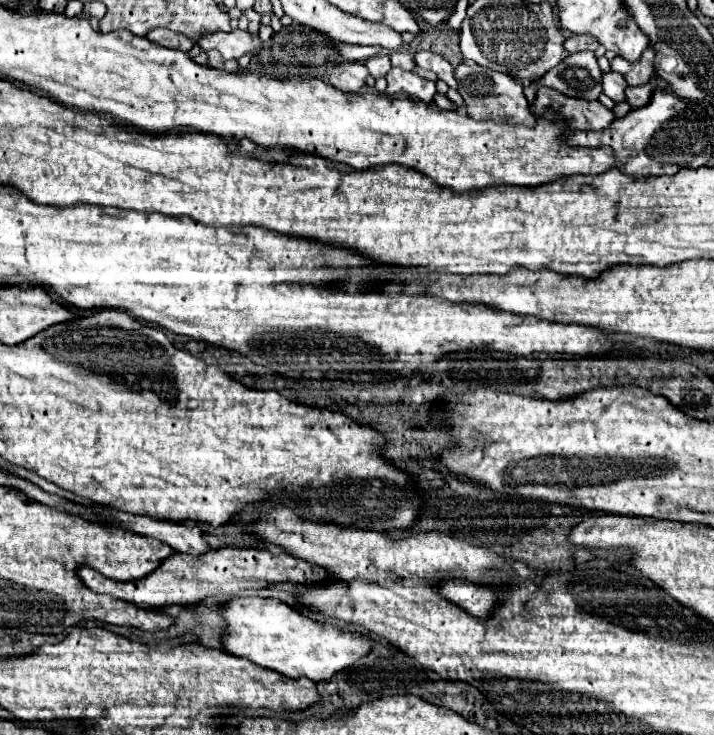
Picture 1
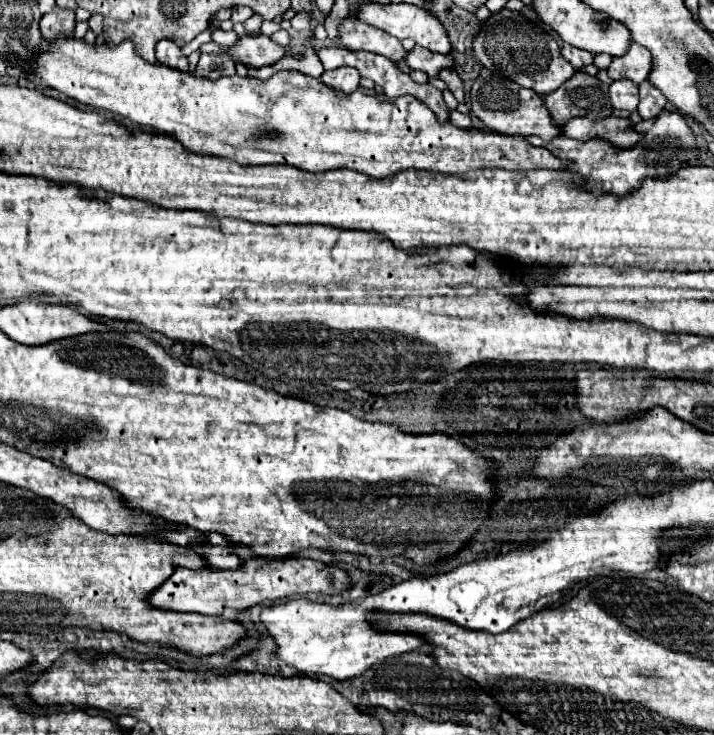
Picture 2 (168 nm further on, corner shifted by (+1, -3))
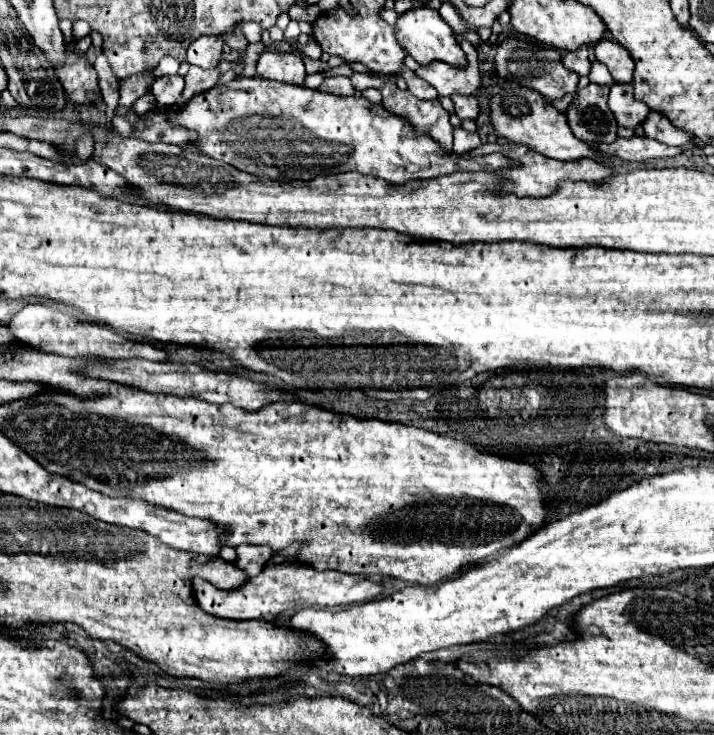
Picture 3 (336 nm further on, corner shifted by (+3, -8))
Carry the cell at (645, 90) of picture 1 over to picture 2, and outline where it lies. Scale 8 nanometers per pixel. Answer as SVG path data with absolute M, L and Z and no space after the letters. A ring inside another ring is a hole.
M643 82L639 84L639 94L641 94L641 102L639 102L639 114L643 120L649 120L649 118L655 118L667 104L667 100L649 84L649 82Z

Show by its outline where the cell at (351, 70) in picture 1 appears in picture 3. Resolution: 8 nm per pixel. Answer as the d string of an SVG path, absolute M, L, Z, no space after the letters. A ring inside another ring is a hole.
M327 77L319 85L319 89L325 93L333 93L333 95L345 95L345 97L355 95L355 89L353 89L349 77Z

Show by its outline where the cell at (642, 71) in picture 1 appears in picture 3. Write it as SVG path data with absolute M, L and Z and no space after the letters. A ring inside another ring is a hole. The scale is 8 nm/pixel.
M603 39L595 47L595 57L609 69L615 83L633 83L633 57L625 47L611 39Z

